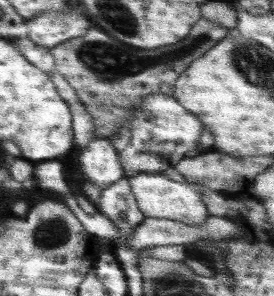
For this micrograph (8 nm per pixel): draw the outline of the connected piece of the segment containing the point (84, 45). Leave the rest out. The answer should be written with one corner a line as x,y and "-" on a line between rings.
201,17
199,21
195,21
195,25
191,27
185,39
149,51
133,49
133,57
131,57
131,49
125,47
126,44
119,43
105,31
93,27
83,37
65,41
53,47
51,51
55,59
55,70
75,89
87,113
93,117
93,127
95,127
93,135
95,138
108,138
117,134
123,122
129,122
133,118
132,108
142,97
153,93
174,96
177,77
192,61
203,57
229,32
229,29

